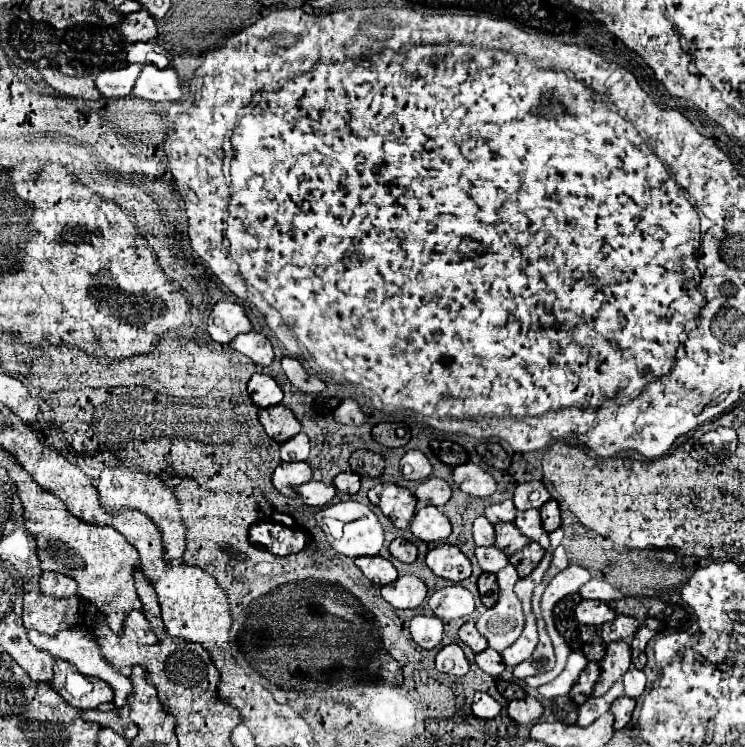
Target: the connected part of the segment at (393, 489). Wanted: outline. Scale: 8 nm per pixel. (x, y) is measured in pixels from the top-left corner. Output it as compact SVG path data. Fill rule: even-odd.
M376 484L368 498L374 506L382 510L384 516L392 520L398 528L408 528L412 522L412 516L416 512L416 496L402 486L396 484Z

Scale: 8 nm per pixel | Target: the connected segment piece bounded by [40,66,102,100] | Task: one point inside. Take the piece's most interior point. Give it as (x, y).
(83, 87)

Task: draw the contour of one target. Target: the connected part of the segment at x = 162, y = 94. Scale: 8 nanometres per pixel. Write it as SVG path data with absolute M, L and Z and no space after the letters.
M148 64L136 80L134 94L152 102L178 102L182 98L182 88L174 68L160 70Z

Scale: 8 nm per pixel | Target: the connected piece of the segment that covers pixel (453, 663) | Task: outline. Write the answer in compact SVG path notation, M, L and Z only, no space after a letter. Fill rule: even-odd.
M448 644L444 646L438 656L436 656L436 668L444 674L452 676L464 676L470 670L470 664L464 656L464 650L458 644Z

